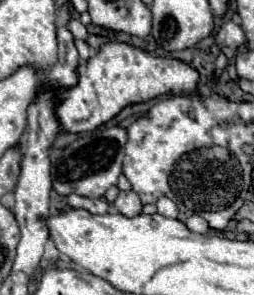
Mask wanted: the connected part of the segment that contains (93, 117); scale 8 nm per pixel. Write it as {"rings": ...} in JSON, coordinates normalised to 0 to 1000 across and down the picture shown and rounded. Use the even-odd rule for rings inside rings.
{"rings":[[[421,146],[390,166],[374,193],[343,207],[343,220],[311,227],[311,281],[280,302],[240,302],[224,315],[240,342],[224,363],[224,397],[240,410],[248,444],[366,444],[374,431],[445,403],[492,356],[587,342],[665,308],[681,322],[776,315],[776,275],[776,241],[697,200],[602,193],[500,146]]]}

